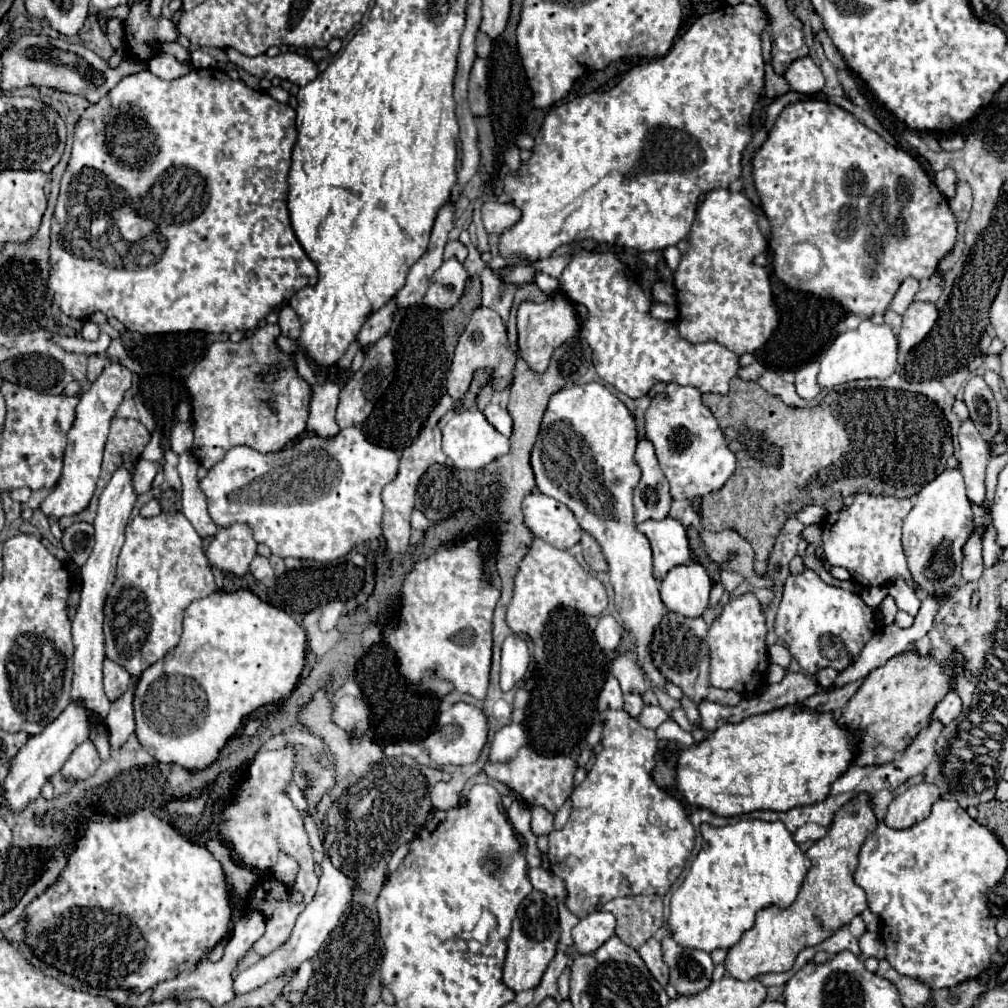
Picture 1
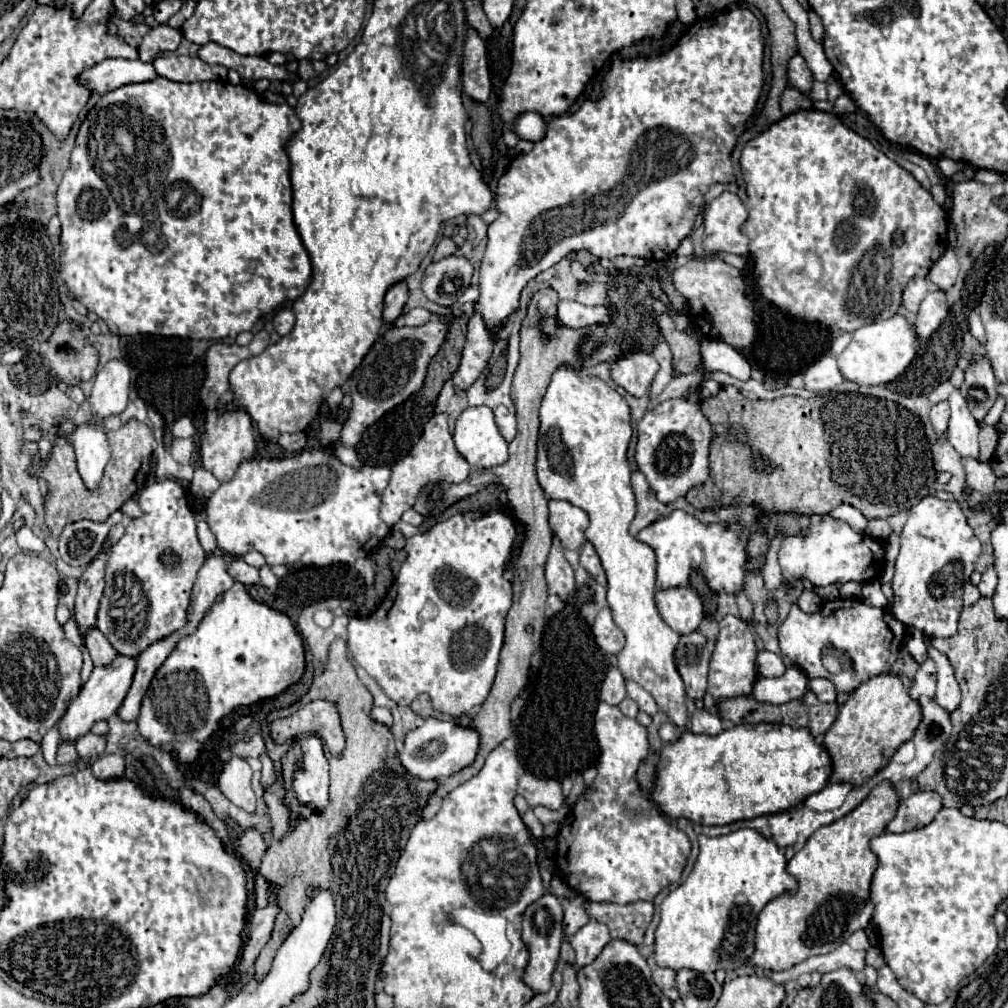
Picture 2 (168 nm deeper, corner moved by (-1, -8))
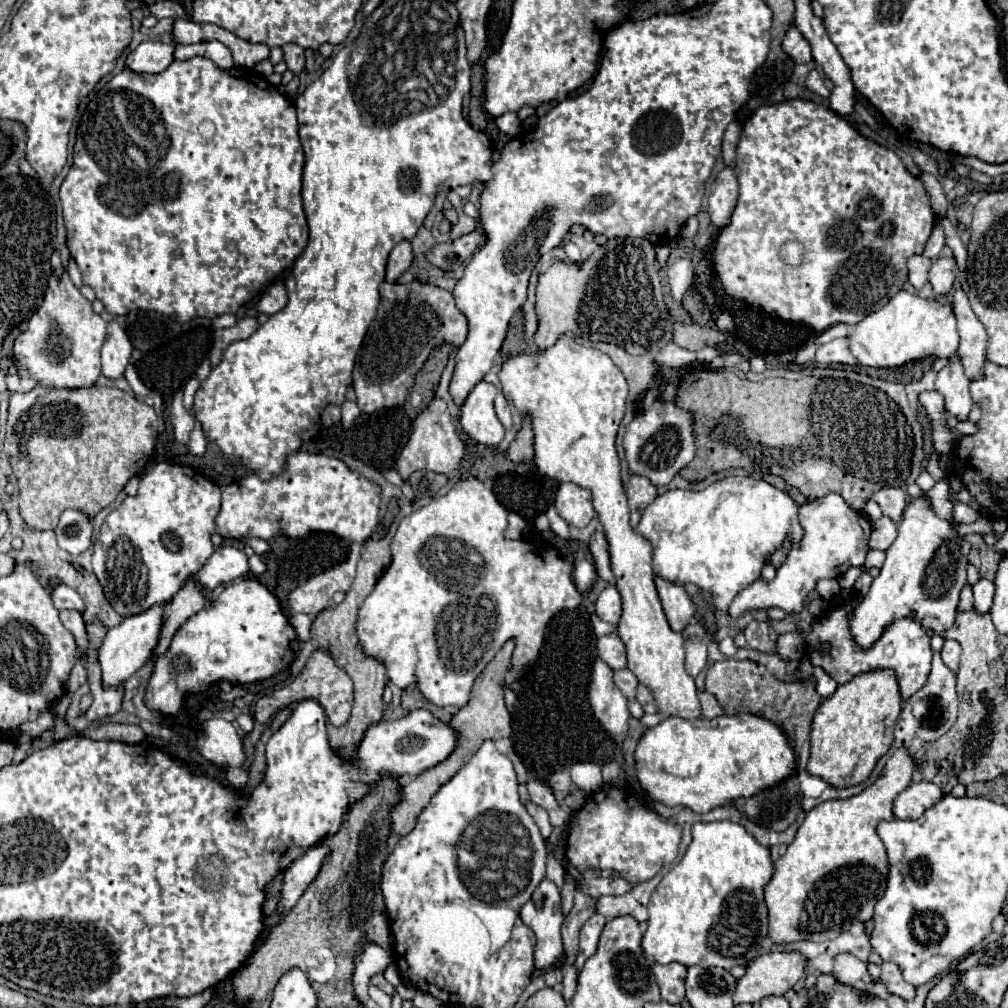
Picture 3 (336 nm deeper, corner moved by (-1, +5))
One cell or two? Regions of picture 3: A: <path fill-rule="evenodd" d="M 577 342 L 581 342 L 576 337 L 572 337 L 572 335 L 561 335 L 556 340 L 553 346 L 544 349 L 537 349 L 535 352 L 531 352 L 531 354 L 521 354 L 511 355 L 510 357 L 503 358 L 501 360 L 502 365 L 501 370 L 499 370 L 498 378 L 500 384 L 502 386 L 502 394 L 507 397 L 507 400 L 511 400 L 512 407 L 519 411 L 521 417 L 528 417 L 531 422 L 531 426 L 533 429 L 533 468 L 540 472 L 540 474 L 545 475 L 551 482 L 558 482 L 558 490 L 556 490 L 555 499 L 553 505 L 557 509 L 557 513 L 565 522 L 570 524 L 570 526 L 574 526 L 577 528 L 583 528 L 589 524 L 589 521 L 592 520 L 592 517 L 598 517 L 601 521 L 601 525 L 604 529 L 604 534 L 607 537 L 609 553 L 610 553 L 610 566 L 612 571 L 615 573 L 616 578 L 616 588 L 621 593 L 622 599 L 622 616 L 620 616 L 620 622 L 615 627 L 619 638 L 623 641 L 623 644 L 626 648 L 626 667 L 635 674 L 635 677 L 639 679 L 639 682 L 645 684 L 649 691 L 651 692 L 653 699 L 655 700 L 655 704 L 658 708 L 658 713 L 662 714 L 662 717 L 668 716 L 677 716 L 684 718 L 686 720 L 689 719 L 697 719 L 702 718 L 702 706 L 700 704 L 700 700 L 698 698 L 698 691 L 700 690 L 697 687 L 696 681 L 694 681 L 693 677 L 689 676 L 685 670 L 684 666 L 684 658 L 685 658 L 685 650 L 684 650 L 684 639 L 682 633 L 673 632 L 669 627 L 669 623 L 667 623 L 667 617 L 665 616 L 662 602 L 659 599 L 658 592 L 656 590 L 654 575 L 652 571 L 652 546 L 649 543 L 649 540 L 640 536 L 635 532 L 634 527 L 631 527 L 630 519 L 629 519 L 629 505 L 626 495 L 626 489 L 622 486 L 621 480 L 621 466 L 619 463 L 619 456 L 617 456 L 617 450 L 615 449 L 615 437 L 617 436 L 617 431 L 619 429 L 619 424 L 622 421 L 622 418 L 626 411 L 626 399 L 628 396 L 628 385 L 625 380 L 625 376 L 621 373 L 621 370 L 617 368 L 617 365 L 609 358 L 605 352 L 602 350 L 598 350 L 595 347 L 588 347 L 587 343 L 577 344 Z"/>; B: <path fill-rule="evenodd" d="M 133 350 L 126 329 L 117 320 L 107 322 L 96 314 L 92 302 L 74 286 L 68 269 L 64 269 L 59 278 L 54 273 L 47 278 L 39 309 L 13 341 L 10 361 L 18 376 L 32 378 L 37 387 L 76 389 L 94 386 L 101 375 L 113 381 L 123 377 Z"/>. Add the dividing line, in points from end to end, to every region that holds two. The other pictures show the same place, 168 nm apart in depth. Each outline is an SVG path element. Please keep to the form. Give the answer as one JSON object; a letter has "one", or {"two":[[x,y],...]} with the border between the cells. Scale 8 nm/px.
{"A":{"two":[[559,484],[571,481],[586,487],[591,492],[592,506],[597,515]]},"B":{"two":[[108,322],[105,329],[105,338],[100,350],[102,374]]}}

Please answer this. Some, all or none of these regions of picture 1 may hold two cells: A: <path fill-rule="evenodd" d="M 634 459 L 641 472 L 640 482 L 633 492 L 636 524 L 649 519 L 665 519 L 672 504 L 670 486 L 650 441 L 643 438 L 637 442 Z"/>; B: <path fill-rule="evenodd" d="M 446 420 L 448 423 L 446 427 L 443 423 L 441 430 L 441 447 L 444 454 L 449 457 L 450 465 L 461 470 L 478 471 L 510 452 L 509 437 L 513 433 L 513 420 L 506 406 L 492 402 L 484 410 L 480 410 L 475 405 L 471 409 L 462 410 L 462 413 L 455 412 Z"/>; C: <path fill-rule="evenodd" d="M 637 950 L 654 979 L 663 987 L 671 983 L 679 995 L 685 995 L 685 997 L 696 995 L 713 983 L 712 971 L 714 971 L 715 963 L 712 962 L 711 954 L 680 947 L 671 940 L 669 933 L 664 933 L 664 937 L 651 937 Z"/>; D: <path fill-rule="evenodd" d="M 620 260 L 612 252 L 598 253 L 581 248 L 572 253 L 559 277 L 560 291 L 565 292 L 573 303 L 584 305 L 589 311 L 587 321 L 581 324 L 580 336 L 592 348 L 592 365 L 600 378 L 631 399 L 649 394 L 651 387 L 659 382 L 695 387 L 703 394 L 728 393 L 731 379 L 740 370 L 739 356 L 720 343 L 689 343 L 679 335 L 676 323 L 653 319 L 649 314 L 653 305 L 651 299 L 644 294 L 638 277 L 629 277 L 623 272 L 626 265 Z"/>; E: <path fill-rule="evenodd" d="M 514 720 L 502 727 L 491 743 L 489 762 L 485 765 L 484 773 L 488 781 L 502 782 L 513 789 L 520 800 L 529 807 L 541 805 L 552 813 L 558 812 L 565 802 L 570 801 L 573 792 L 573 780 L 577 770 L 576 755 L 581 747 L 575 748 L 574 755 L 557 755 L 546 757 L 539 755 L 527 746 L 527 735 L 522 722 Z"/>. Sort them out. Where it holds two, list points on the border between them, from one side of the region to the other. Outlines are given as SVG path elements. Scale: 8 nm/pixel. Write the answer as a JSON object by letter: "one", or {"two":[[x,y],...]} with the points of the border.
{"A":"one","B":{"two":[[483,410],[485,418],[508,437]]},"C":{"two":[[660,937],[662,956],[668,967],[669,982]]},"D":"one","E":{"two":[[526,746],[523,746],[505,763],[488,763]]}}

